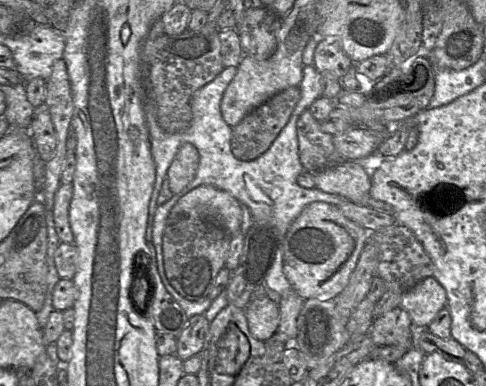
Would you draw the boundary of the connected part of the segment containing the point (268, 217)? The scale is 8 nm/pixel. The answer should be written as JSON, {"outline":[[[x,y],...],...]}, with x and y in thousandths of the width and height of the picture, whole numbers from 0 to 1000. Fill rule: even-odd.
{"outline":[[[646,166],[626,171],[623,176],[623,205],[615,220],[619,251],[593,319],[578,337],[553,386],[519,417],[496,417],[479,402],[475,386],[477,332],[465,321],[455,295],[457,251],[463,233],[486,197],[486,189],[486,174],[463,174],[438,210],[397,244],[391,262],[397,301],[395,313],[389,329],[370,345],[346,345],[335,337],[323,316],[319,262],[305,251],[298,259],[296,288],[307,334],[311,396],[321,435],[321,461],[313,497],[315,516],[309,518],[302,578],[307,578],[307,565],[313,562],[311,580],[315,583],[315,567],[323,539],[323,516],[335,469],[344,459],[344,446],[358,409],[379,373],[395,373],[409,396],[412,417],[405,448],[389,479],[399,482],[399,490],[412,479],[438,479],[455,492],[471,497],[496,528],[506,531],[514,541],[525,575],[558,583],[572,598],[574,635],[562,684],[547,715],[545,744],[582,767],[597,751],[603,751],[584,710],[580,637],[580,624],[601,575],[615,560],[621,544],[642,523],[700,531],[708,521],[718,518],[698,505],[671,500],[652,487],[621,487],[611,474],[613,453],[628,443],[615,409],[611,313],[617,298],[628,285],[636,282],[650,256],[663,251],[658,189],[652,184]],[[564,484],[578,487],[580,492],[580,503],[566,518],[556,510],[556,497]]]}

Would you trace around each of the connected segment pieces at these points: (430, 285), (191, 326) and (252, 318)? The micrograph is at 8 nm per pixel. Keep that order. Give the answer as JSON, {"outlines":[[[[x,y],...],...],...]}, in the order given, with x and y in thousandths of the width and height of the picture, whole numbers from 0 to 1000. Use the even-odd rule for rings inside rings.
{"outlines":[[[[889,715],[833,754],[823,795],[840,808],[852,850],[879,850],[918,788],[918,754]]],[[[420,813],[391,821],[383,847],[364,873],[362,920],[381,935],[395,922],[412,920],[424,891],[432,837]]],[[[553,769],[523,772],[504,798],[504,813],[514,860],[531,881],[545,886],[572,855],[574,782]]]]}

